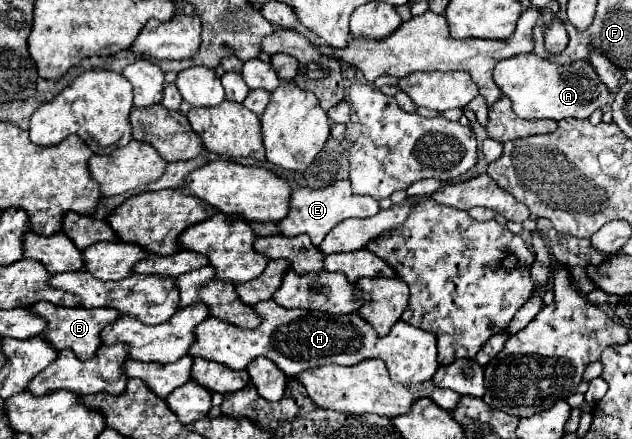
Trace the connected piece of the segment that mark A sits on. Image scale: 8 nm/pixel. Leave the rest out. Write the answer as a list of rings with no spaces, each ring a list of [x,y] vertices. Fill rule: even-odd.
[[[521,54],[495,64],[493,80],[501,92],[511,100],[513,112],[525,120],[563,120],[589,118],[593,110],[603,108],[609,98],[607,86],[599,80],[589,60],[575,60],[571,64],[555,64],[537,54]]]

